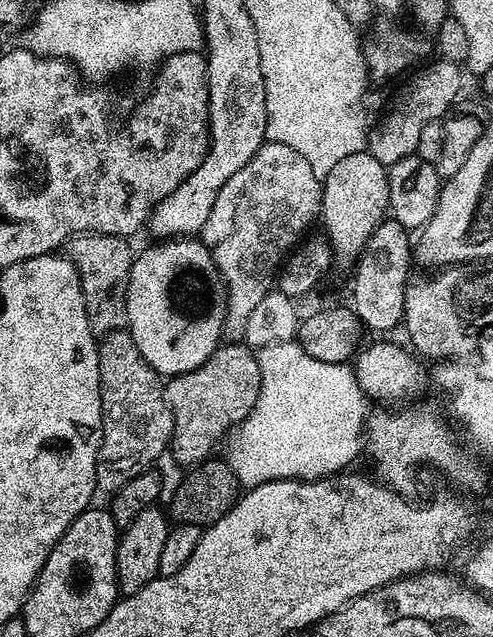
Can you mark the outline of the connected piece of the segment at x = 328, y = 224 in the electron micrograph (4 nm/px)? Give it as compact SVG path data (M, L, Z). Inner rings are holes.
M368 151L341 159L329 171L322 182L320 201L321 223L325 225L325 237L336 262L354 264L360 257L370 235L381 224L390 208L388 203L388 168L377 161Z

